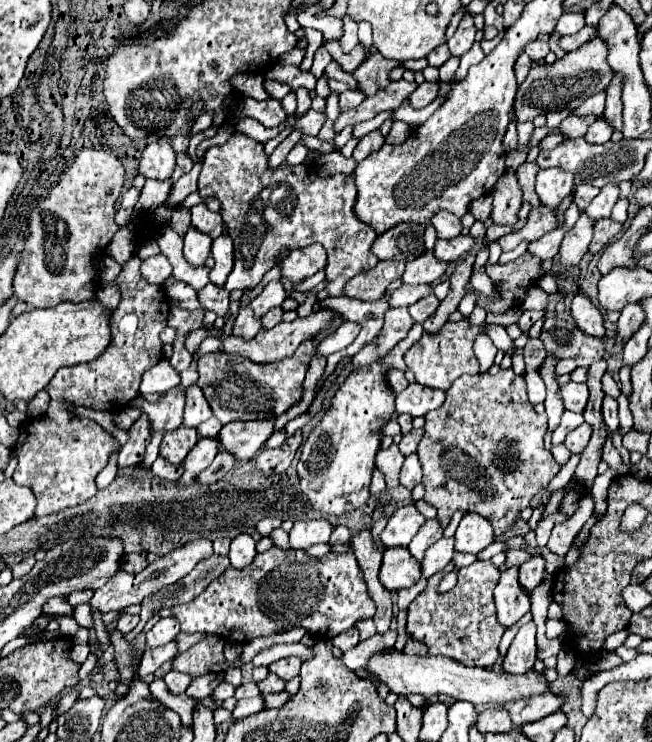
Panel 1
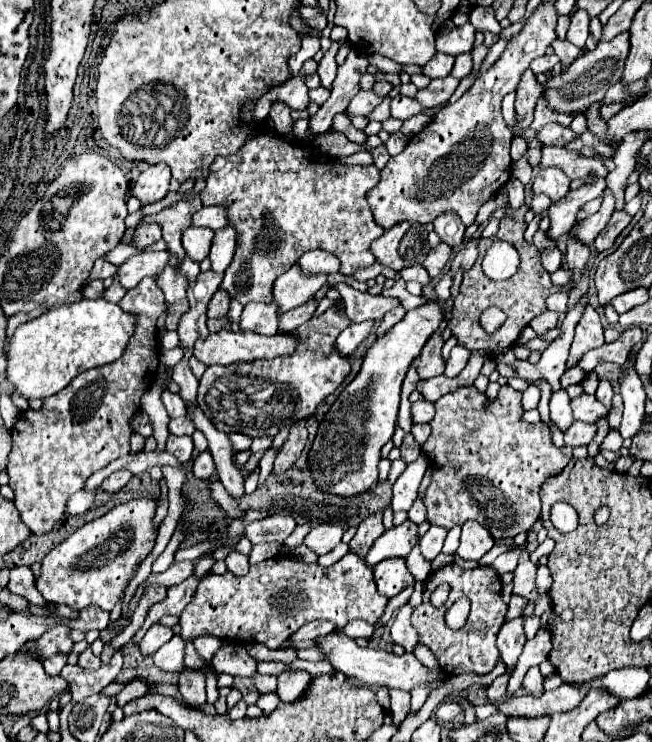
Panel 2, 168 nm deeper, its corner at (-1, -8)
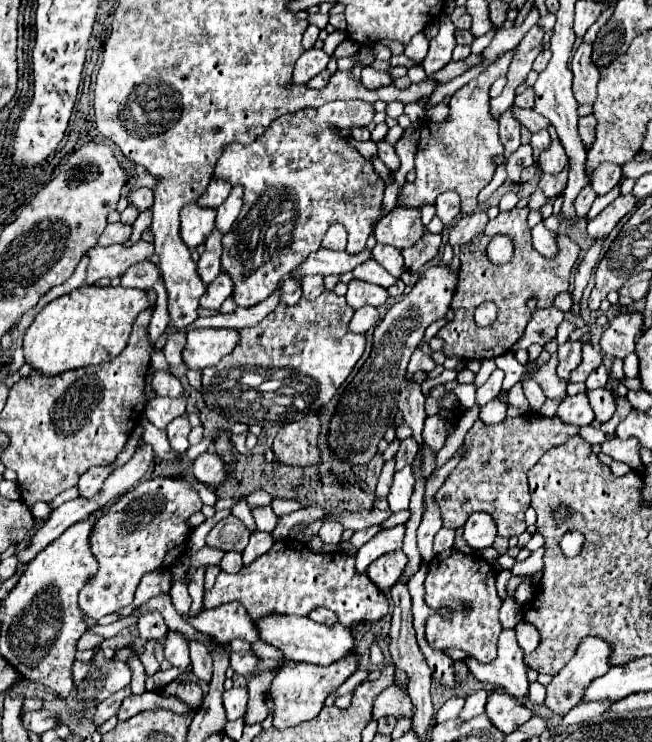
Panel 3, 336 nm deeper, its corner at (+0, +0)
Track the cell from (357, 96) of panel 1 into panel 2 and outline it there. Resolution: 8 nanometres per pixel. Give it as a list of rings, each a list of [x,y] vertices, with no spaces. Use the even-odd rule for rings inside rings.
[[[361,90],[357,96],[353,96],[353,100],[349,102],[349,106],[347,106],[345,112],[349,112],[349,116],[365,116],[365,114],[369,114],[379,102],[381,102],[381,98],[377,98],[373,90],[367,90],[367,92]]]

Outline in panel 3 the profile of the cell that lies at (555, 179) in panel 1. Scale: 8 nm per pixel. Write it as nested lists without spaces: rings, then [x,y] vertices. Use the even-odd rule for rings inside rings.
[[[552,140],[550,146],[538,158],[538,166],[546,174],[558,174],[558,172],[562,172],[566,168],[566,164],[568,164],[568,158],[564,156],[564,148],[562,148],[560,140]]]

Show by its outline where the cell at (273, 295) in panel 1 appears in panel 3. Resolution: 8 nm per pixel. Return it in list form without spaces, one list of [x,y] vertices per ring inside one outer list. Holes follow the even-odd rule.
[[[320,248],[318,252],[312,252],[312,256],[308,256],[308,260],[304,260],[304,264],[300,264],[294,272],[296,272],[296,280],[300,280],[300,276],[306,274],[344,274],[354,270],[358,264],[362,264],[364,260],[372,258],[372,252],[362,250],[358,254],[348,254],[346,250],[328,250],[328,248]]]

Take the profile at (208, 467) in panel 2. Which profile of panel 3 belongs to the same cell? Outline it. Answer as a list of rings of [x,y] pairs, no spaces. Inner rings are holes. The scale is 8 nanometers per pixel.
[[[204,452],[194,460],[192,466],[192,474],[198,482],[202,482],[204,486],[216,488],[226,480],[226,468],[224,462],[220,460],[218,454],[214,452]]]

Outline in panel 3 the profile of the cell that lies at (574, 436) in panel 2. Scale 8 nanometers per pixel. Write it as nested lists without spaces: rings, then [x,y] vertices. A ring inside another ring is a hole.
[[[586,392],[576,396],[566,396],[564,402],[558,406],[558,416],[574,426],[588,426],[594,420],[594,416]]]

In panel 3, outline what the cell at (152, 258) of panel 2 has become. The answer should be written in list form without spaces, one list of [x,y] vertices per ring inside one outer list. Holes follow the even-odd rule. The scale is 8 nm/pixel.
[[[140,240],[138,244],[134,244],[132,248],[126,246],[92,246],[86,256],[88,256],[88,268],[86,268],[86,280],[84,284],[94,284],[100,278],[118,278],[122,276],[128,266],[146,260],[146,256],[150,256],[154,252],[154,246]]]

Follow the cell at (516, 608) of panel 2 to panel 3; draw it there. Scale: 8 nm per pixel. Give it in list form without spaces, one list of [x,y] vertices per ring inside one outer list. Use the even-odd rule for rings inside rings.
[[[506,598],[502,602],[502,608],[500,608],[500,624],[502,628],[514,628],[518,622],[522,622],[522,604],[516,602],[516,598]]]

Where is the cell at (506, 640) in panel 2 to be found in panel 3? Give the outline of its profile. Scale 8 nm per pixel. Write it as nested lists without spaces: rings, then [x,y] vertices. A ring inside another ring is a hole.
[[[502,630],[498,640],[498,656],[490,664],[478,662],[476,668],[472,668],[474,664],[472,658],[468,658],[466,664],[480,682],[500,686],[514,698],[524,700],[528,696],[528,678],[526,678],[526,664],[522,656],[524,652],[516,642],[514,630]]]

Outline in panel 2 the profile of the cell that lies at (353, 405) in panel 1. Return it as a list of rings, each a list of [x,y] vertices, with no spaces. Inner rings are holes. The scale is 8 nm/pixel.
[[[439,302],[427,304],[425,308],[415,308],[367,350],[359,374],[345,386],[345,390],[325,414],[309,450],[311,478],[321,492],[353,498],[377,486],[377,464],[381,460],[381,448],[391,440],[397,422],[401,382],[429,336],[437,330],[439,322]]]

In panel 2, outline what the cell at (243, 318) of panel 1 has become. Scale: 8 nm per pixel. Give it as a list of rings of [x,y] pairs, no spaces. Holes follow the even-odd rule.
[[[247,304],[241,314],[241,330],[251,330],[263,336],[277,334],[277,308],[273,304]]]

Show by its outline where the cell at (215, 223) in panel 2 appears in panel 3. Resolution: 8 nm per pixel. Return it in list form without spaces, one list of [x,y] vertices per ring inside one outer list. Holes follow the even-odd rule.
[[[212,176],[212,180],[210,180],[206,192],[200,196],[198,204],[200,204],[200,206],[206,206],[206,208],[218,208],[218,206],[228,198],[228,192],[230,192],[230,190],[232,190],[230,182]]]

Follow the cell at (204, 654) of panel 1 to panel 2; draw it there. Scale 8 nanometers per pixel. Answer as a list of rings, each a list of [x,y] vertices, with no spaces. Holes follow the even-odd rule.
[[[201,636],[201,638],[193,640],[193,646],[195,646],[197,654],[201,656],[201,660],[203,660],[205,664],[211,664],[215,652],[217,652],[219,648],[223,648],[225,644],[223,644],[221,640],[217,640],[215,636]]]

